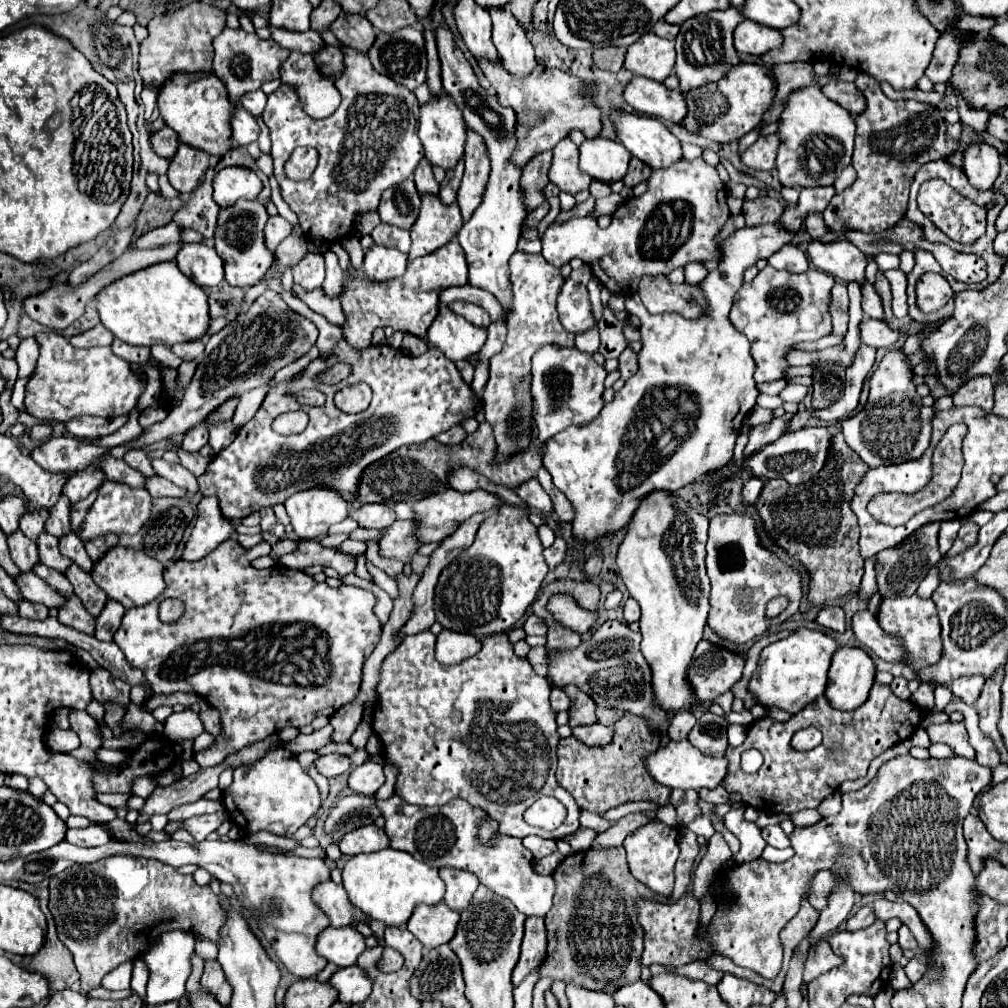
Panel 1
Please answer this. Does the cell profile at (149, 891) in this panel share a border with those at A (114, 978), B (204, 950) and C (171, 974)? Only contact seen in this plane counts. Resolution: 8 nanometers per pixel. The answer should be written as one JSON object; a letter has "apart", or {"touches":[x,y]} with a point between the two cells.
{"A":{"touches":[114,969]},"B":{"touches":[208,939]},"C":{"touches":[163,933]}}

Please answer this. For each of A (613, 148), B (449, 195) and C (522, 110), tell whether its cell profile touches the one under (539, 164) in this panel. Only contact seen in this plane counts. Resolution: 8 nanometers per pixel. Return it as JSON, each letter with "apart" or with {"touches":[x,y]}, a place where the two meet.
{"A":"apart","B":"apart","C":{"touches":[534,156]}}

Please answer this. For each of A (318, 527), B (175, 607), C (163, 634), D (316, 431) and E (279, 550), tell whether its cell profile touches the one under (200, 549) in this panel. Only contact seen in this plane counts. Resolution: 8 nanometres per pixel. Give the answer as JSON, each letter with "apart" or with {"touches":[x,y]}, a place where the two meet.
{"A":"apart","B":"apart","C":{"touches":[209,551]},"D":{"touches":[220,507]},"E":"apart"}

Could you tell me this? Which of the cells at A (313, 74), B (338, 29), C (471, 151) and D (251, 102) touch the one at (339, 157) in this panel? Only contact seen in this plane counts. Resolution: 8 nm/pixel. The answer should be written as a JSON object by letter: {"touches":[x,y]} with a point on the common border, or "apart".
{"A":{"touches":[302,106]},"B":{"touches":[355,50]},"C":"apart","D":{"touches":[265,107]}}

